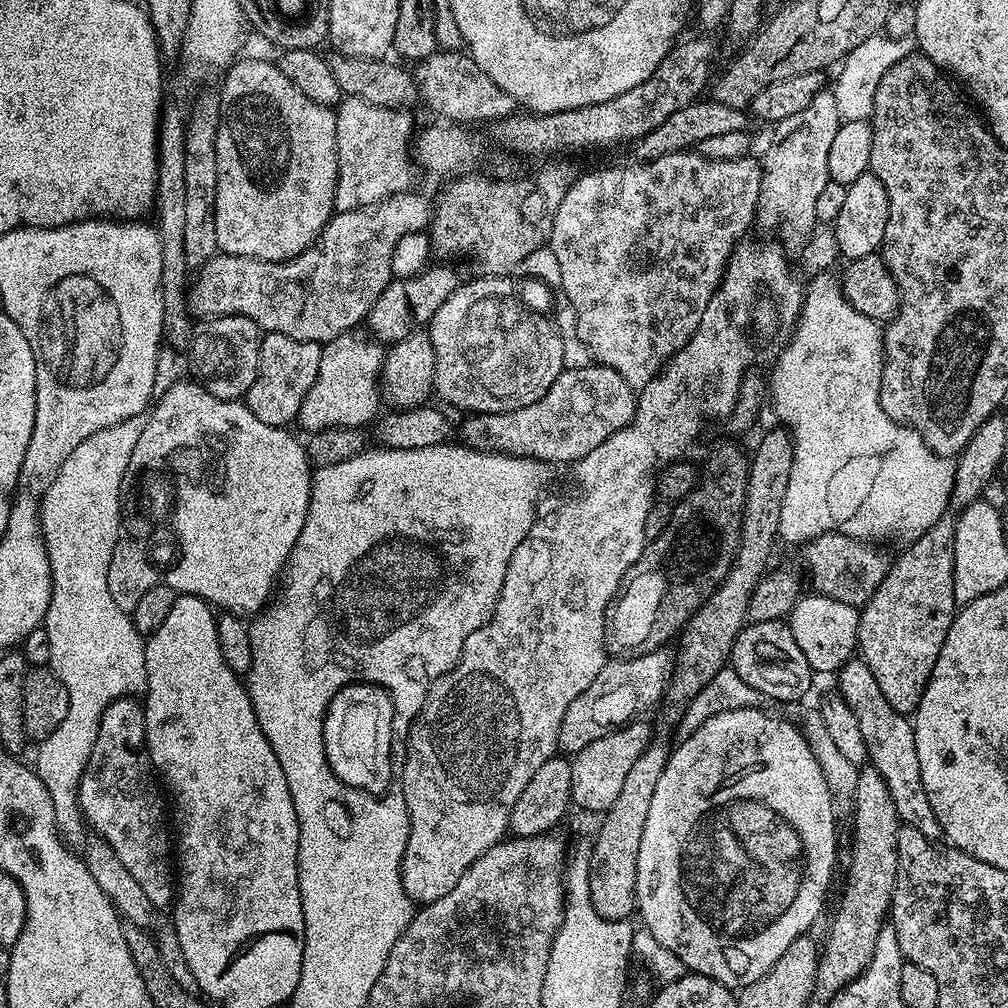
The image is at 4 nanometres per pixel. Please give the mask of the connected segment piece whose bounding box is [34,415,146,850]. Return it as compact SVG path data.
M138 415L90 434L90 438L86 438L86 442L82 442L78 450L62 462L58 478L54 478L40 504L40 525L52 571L52 597L42 627L46 634L50 634L50 667L70 694L70 710L66 710L66 718L62 718L60 725L45 740L39 741L37 748L40 749L36 752L34 767L42 778L42 786L46 786L50 794L50 802L54 802L56 831L72 850L83 849L89 838L84 813L80 810L80 779L86 770L86 762L90 762L104 712L115 700L121 700L123 696L135 697L146 687L145 637L133 626L131 615L118 610L106 583L114 546L122 539L120 520L122 524L124 473L128 471L128 459L130 454L134 454L144 422L145 417Z

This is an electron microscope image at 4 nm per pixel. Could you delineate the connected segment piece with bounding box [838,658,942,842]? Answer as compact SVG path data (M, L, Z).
M847 660L840 667L838 679L838 694L850 706L854 718L858 718L871 767L882 774L886 787L890 789L890 798L894 798L894 810L898 810L901 821L914 826L918 834L933 842L939 841L942 833L938 814L934 814L934 806L930 806L930 798L926 798L926 786L922 786L922 766L918 766L918 746L914 746L913 721L905 713L894 710L890 702L886 702L874 674L870 674L870 666L866 666L864 660Z

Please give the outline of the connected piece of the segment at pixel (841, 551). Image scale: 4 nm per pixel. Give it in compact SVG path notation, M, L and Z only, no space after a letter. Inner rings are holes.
M827 532L803 545L804 564L817 593L838 598L838 602L862 606L878 590L882 578L888 573L889 557L879 552L875 543L843 536L841 532Z

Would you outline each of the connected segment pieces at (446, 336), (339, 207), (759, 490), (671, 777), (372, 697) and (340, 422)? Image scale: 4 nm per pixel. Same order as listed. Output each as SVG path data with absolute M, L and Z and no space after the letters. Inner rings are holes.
M477 275L475 279L469 284L468 281L461 283L454 294L442 302L438 314L434 314L432 323L427 325L436 355L435 395L456 408L465 408L463 411L468 414L509 412L518 410L518 406L530 406L530 402L538 402L538 398L554 386L554 378L564 371L563 344L557 325L524 305L512 285L511 275Z
M344 96L335 113L338 162L336 212L349 212L377 204L379 200L409 191L415 185L412 183L416 180L417 169L410 151L414 140L411 111L374 106L357 96Z
M775 426L756 444L756 453L751 453L748 466L748 485L744 495L744 521L742 522L742 534L740 545L736 551L736 557L732 568L726 574L726 578L716 587L714 594L706 603L689 618L679 633L680 645L674 648L674 671L669 679L666 689L666 700L677 704L677 709L683 710L696 694L719 671L729 663L732 655L732 647L738 638L738 634L744 629L748 619L748 607L750 598L758 586L758 582L766 575L769 567L768 555L772 552L772 539L780 536L780 519L782 518L782 502L786 498L786 486L790 486L790 470L794 470L794 446L792 434L783 426Z
M763 707L727 710L715 714L671 749L662 778L654 786L654 798L650 798L650 810L646 814L646 830L642 830L642 846L638 846L638 878L636 879L636 906L643 927L650 930L658 943L672 951L685 964L689 973L714 978L733 990L745 988L790 950L790 942L805 935L808 927L820 916L828 887L832 884L832 871L836 868L836 817L830 790L814 754L810 752L806 738L795 723L771 716Z
M348 684L334 696L323 724L323 746L335 776L346 785L372 795L383 795L394 780L395 708L387 689L381 685Z
M344 332L321 347L318 378L314 378L314 386L310 386L298 417L298 424L305 428L305 433L327 428L363 429L364 424L371 425L377 419L382 405L380 367L384 365L385 349L367 335L356 335Z

